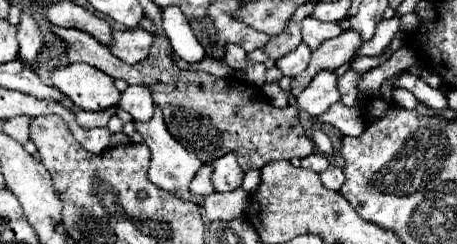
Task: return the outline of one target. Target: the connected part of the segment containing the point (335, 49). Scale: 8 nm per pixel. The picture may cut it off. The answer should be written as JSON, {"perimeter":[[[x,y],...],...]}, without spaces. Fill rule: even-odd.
{"perimeter":[[[344,30],[338,38],[322,42],[318,50],[314,50],[304,74],[292,78],[292,96],[300,96],[300,92],[310,84],[310,80],[321,70],[335,70],[356,60],[358,48],[364,44],[362,36],[356,30]]]}

